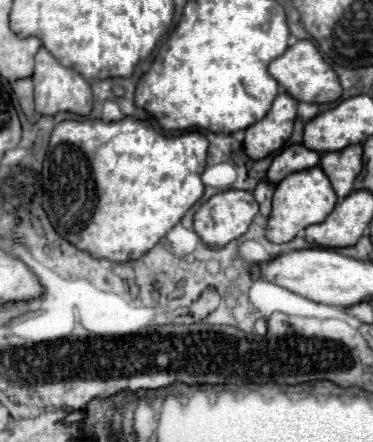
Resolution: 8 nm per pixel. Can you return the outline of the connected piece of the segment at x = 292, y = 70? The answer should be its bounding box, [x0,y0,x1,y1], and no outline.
[269,40,341,104]

